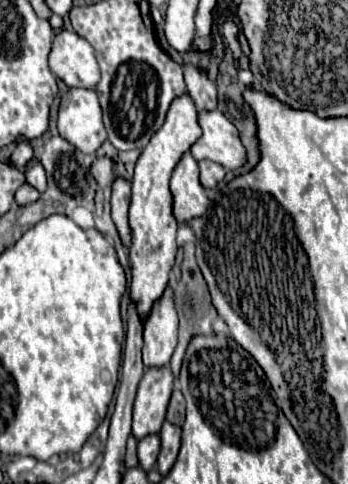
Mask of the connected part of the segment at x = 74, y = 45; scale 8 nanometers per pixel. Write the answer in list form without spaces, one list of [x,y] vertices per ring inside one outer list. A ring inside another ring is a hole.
[[[62,29],[54,35],[48,65],[50,71],[68,87],[94,89],[100,79],[100,69],[92,45],[84,37],[68,29]]]

